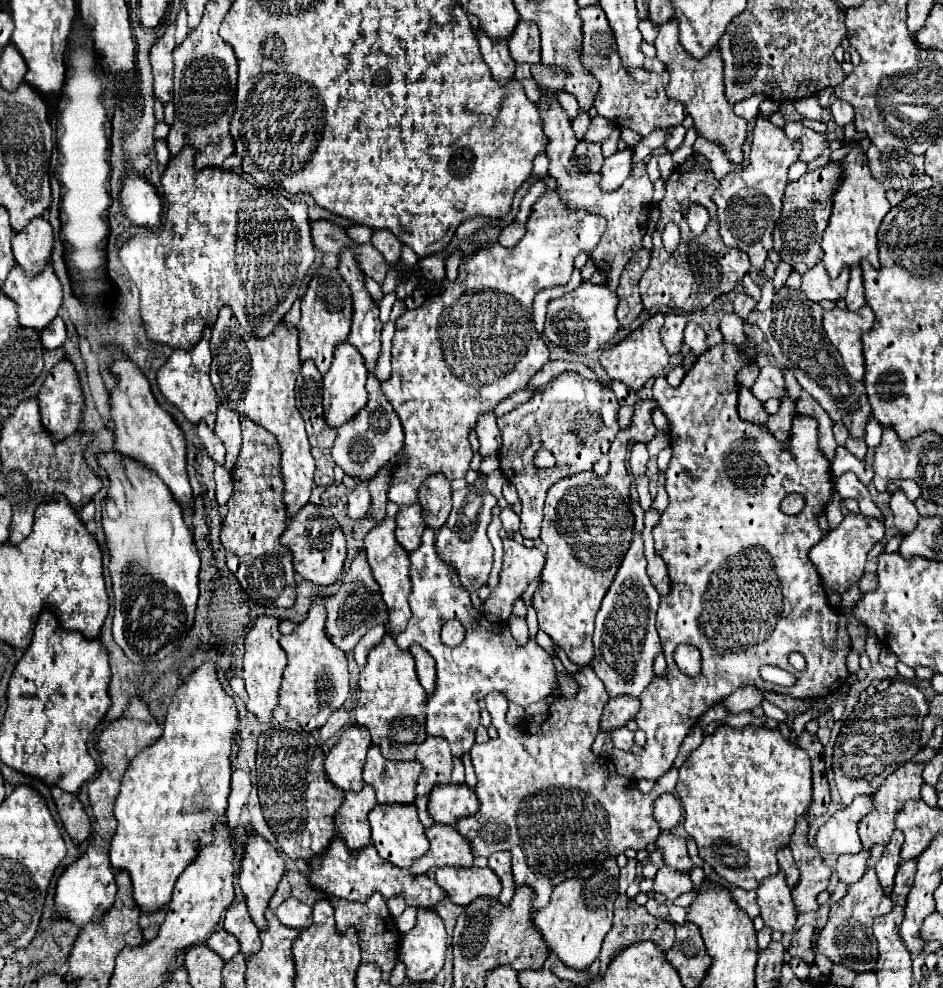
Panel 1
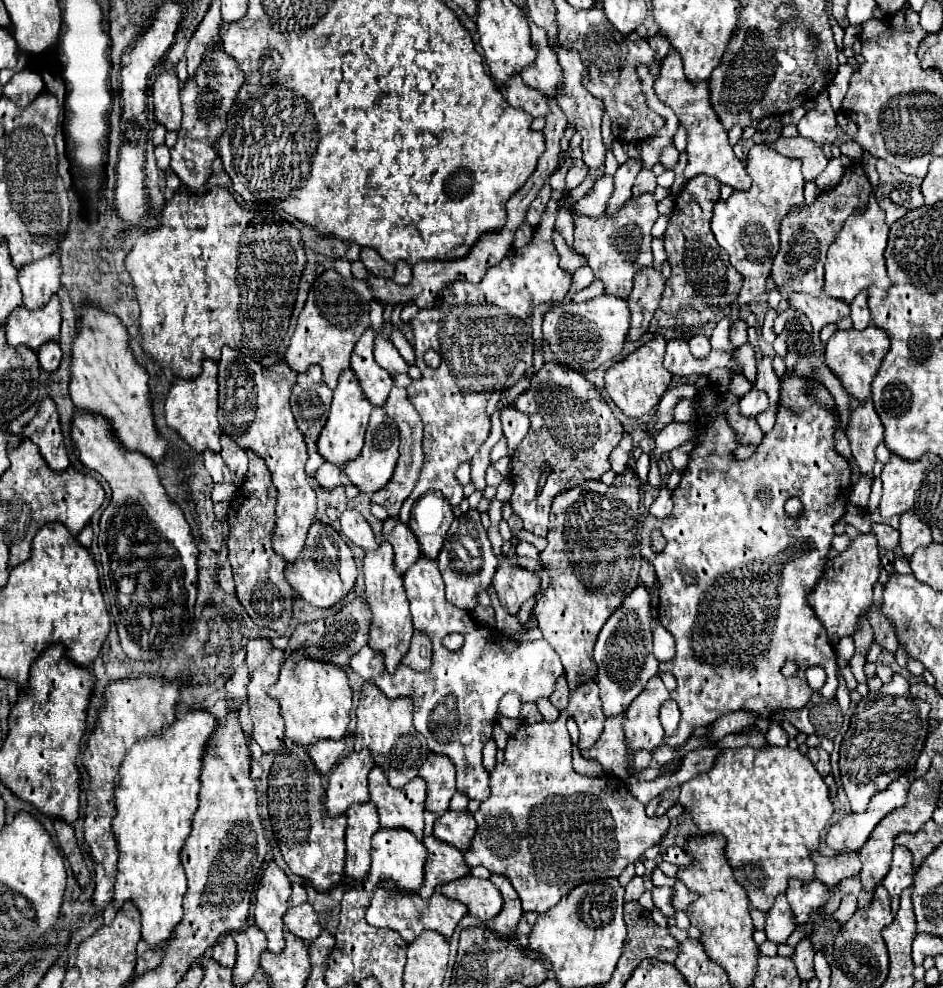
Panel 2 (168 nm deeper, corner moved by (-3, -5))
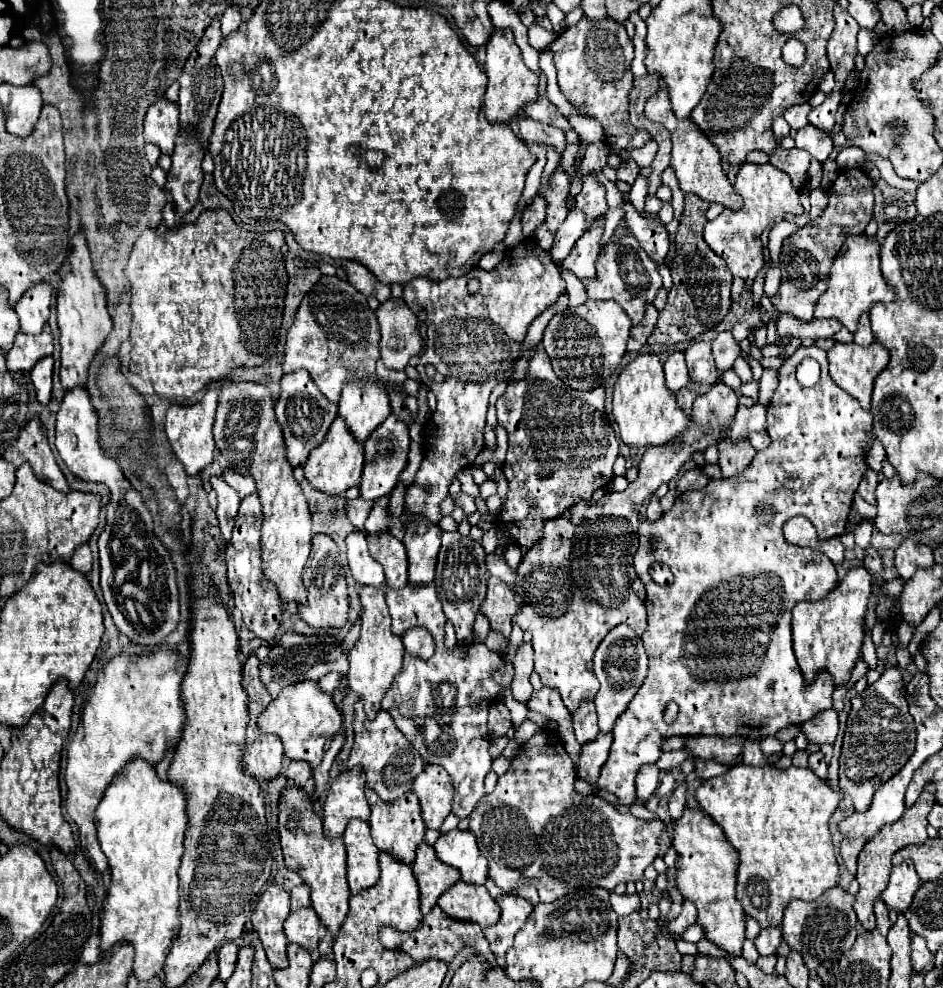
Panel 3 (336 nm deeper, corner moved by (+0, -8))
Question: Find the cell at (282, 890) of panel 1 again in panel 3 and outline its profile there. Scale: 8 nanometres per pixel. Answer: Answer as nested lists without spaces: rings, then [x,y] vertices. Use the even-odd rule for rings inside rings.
[[[299,884],[291,890],[291,910],[299,910],[303,906],[309,906],[309,888],[307,888],[307,884]]]

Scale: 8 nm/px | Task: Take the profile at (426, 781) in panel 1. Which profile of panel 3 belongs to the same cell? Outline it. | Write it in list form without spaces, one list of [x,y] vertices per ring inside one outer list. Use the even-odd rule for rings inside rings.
[[[427,764],[425,770],[415,778],[413,792],[419,796],[425,826],[439,830],[443,820],[451,812],[453,798],[453,784],[447,772],[439,766]]]

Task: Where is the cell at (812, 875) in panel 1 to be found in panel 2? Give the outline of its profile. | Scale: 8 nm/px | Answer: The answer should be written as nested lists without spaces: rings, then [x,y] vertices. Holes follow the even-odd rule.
[[[814,853],[812,859],[816,863],[816,879],[828,887],[836,887],[846,877],[856,877],[862,867],[858,853],[838,853],[838,857],[824,857]]]

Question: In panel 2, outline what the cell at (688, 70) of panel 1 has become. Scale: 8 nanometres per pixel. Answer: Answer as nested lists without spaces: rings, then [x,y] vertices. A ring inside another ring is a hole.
[[[670,51],[670,55],[662,61],[660,73],[654,81],[654,91],[656,91],[656,97],[676,113],[680,125],[684,125],[684,129],[686,129],[688,165],[684,169],[684,177],[692,179],[698,175],[708,175],[724,185],[730,185],[732,189],[738,189],[738,191],[750,189],[752,181],[746,175],[744,163],[734,155],[734,151],[728,143],[728,133],[724,131],[720,119],[716,117],[714,109],[710,105],[708,81],[702,81],[698,85],[690,85],[684,77],[684,71],[682,71],[682,59],[678,57],[676,51]]]

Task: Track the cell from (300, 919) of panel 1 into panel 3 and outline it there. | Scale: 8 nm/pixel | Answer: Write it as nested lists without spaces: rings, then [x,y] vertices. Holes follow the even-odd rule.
[[[311,906],[299,908],[285,920],[285,936],[305,950],[315,950],[319,944],[319,924],[321,920]]]

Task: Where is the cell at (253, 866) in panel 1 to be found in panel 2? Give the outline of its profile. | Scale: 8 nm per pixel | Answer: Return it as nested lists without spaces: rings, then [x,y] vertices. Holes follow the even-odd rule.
[[[272,861],[262,877],[262,885],[256,891],[254,919],[258,929],[268,937],[268,951],[280,953],[284,949],[284,923],[282,917],[288,909],[290,881],[284,871]]]

